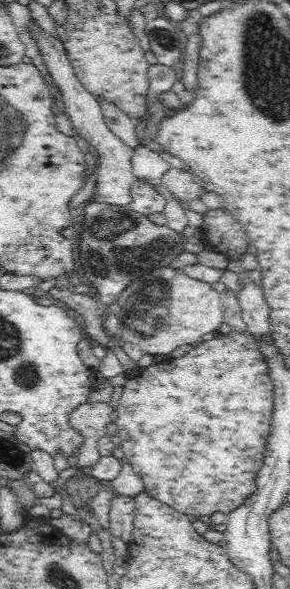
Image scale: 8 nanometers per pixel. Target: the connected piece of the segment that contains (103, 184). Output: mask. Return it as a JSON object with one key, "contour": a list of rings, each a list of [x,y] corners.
{"contour":[[[32,20],[31,25],[29,25],[29,33],[38,43],[47,71],[51,74],[58,91],[63,94],[60,99],[63,102],[65,111],[70,116],[69,120],[73,122],[73,129],[76,135],[89,142],[94,154],[99,157],[96,171],[98,180],[95,181],[95,193],[101,197],[101,202],[109,203],[109,205],[114,205],[120,209],[127,208],[127,205],[132,202],[131,186],[133,185],[132,181],[135,180],[132,172],[132,163],[130,162],[133,150],[119,137],[115,136],[109,130],[109,127],[105,125],[105,119],[99,103],[78,81],[77,75],[74,73],[73,67],[67,55],[65,55],[63,46],[59,43],[58,38],[43,31],[35,23],[35,20]]]}

